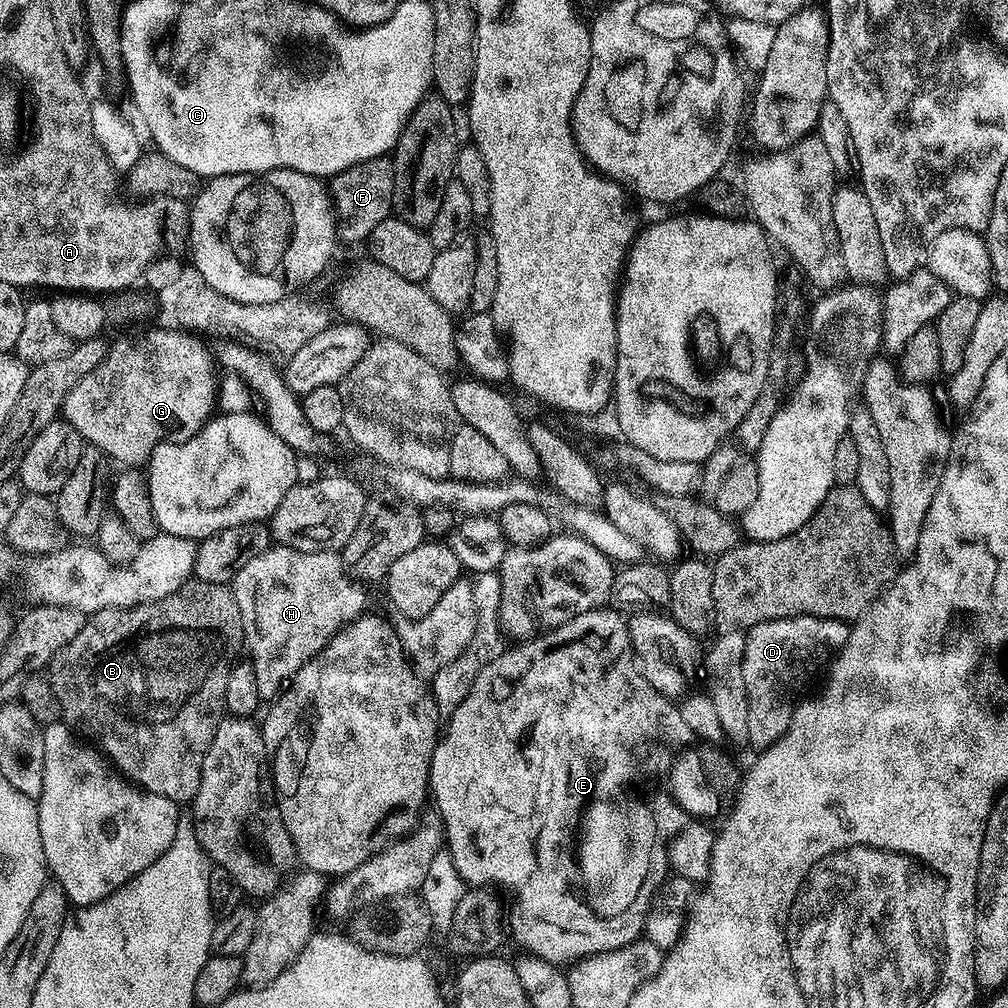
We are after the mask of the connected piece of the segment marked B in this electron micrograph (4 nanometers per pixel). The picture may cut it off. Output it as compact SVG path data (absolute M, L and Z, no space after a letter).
M193 579L182 585L174 594L161 600L136 604L133 608L107 608L91 613L85 619L82 630L78 630L78 634L74 634L74 638L70 638L70 642L59 645L51 653L46 664L46 679L60 703L63 723L79 733L81 737L89 736L89 738L84 738L91 741L131 783L143 788L145 792L162 794L162 798L170 798L178 806L184 806L198 794L198 786L202 778L202 762L206 758L208 747L221 720L226 715L225 696L230 683L228 667L232 664L232 655L242 648L244 643L242 614L238 610L238 602L234 598L231 587L226 584Z

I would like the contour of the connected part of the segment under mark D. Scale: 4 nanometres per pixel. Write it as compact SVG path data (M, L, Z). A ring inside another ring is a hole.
M791 616L767 620L749 628L742 662L746 698L750 702L748 744L765 750L786 734L792 721L792 709L800 691L831 665L835 655L846 646L850 628L843 620L817 616ZM797 695L797 696L796 696Z

